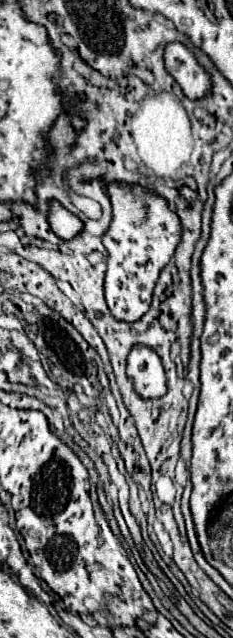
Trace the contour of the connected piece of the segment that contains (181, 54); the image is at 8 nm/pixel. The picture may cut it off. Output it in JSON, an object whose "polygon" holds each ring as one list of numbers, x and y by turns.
{"polygon":[[168,43,164,49,166,71,182,87,188,99,200,99,210,93,210,77,196,57,182,43]]}

